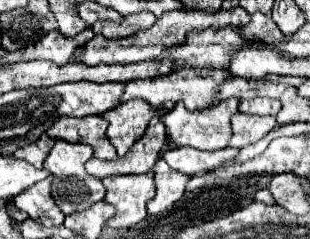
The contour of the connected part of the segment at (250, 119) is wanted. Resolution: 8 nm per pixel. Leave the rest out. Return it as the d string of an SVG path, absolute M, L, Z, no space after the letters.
M235 112L235 116L231 118L233 138L229 146L243 148L245 144L253 144L261 140L267 132L271 132L275 126L277 126L275 116L251 116L251 114Z

